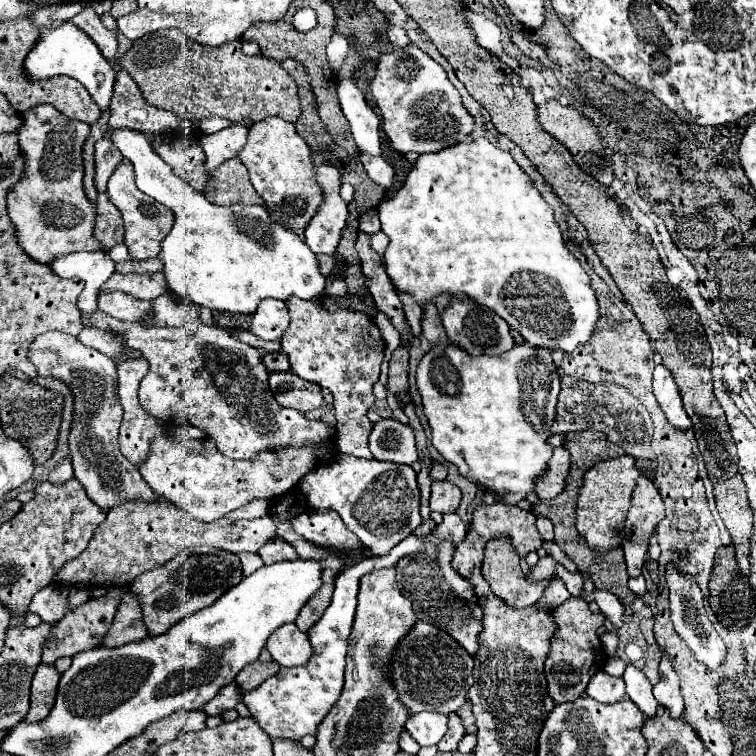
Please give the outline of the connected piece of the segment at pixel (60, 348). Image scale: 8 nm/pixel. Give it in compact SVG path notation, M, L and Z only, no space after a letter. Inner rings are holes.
M48 331L38 335L28 351L28 359L36 365L40 377L64 381L74 395L74 415L70 425L68 449L74 465L74 477L82 483L88 497L104 511L130 501L156 501L158 495L140 477L138 469L118 451L118 429L122 423L122 405L116 389L116 367L110 357L82 345L68 333Z

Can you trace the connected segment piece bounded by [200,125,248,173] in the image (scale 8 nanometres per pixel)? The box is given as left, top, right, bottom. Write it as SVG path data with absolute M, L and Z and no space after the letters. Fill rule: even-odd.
M232 125L232 127L218 131L218 133L204 135L200 139L200 145L206 153L208 173L212 173L220 163L238 155L238 151L246 143L246 133L248 133L248 129L244 125Z

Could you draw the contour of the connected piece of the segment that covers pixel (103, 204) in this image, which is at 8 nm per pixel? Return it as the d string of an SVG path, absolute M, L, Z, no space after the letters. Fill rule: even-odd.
M106 193L98 195L98 201L96 201L94 237L102 243L104 251L112 249L124 239L124 219L120 217L120 211L116 209L116 205L108 201Z

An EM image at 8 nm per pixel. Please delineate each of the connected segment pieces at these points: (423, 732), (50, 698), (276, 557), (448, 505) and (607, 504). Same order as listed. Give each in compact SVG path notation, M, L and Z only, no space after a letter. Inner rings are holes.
M414 713L406 721L406 731L418 745L438 745L444 737L448 715L442 713Z
M40 665L32 679L32 693L30 693L30 709L26 713L26 721L40 721L48 715L54 705L56 687L60 675L52 665Z
M276 537L274 541L268 541L258 553L260 553L260 557L264 559L266 565L272 565L272 563L278 563L278 561L296 559L296 549L292 549L292 545L288 545L280 537Z
M434 481L430 493L430 509L438 513L454 513L460 505L462 491L450 481Z
M622 455L616 459L600 461L584 475L584 485L580 489L578 509L576 509L576 515L578 515L576 529L578 533L584 535L588 545L594 547L598 553L606 553L608 549L622 545L624 521L630 509L630 495L640 475L642 473L638 471L636 459L632 455Z

